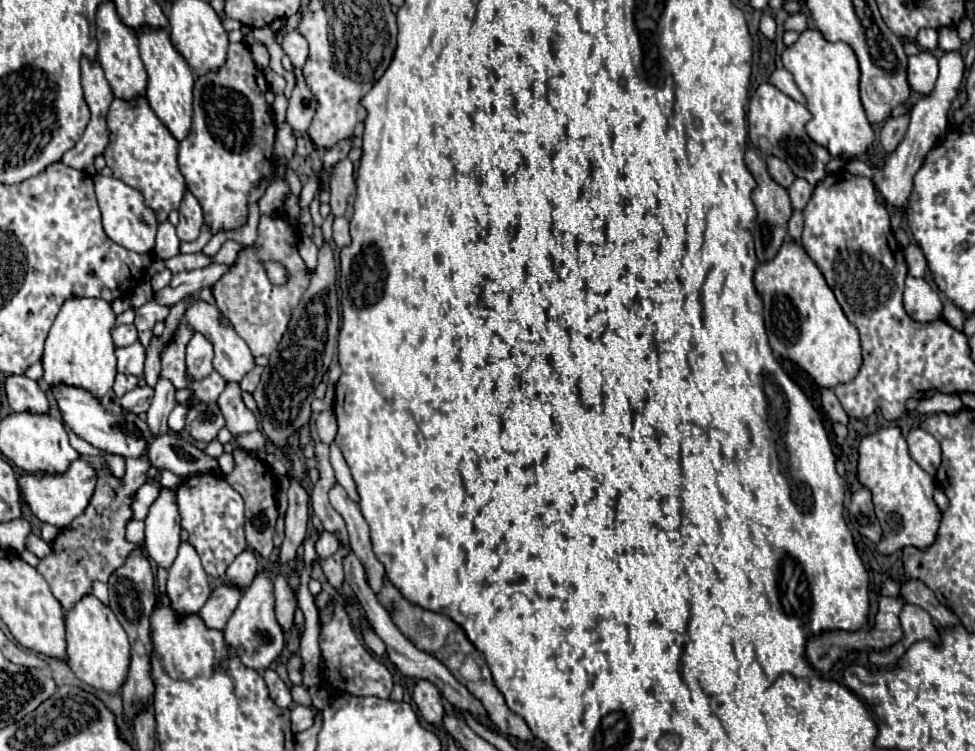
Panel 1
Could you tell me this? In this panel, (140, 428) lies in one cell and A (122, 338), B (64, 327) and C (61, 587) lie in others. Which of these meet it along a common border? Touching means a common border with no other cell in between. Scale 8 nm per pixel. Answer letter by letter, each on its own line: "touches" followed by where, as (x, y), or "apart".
A: apart
B: touches (80, 387)
C: touches (134, 457)

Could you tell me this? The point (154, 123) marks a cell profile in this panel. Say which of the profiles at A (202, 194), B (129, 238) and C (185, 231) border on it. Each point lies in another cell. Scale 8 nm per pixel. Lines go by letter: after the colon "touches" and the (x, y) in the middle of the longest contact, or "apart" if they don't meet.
A: touches (178, 166)
B: touches (140, 193)
C: touches (181, 199)

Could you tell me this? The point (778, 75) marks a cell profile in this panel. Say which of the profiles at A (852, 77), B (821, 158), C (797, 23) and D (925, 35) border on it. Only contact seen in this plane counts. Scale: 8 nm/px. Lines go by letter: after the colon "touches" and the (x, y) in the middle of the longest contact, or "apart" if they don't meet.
A: touches (794, 82)
B: touches (786, 94)
C: apart
D: apart

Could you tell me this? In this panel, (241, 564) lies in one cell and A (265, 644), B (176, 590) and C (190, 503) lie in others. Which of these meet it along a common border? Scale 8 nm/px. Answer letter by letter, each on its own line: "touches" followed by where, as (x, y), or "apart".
A: touches (250, 582)
B: apart
C: touches (232, 561)

